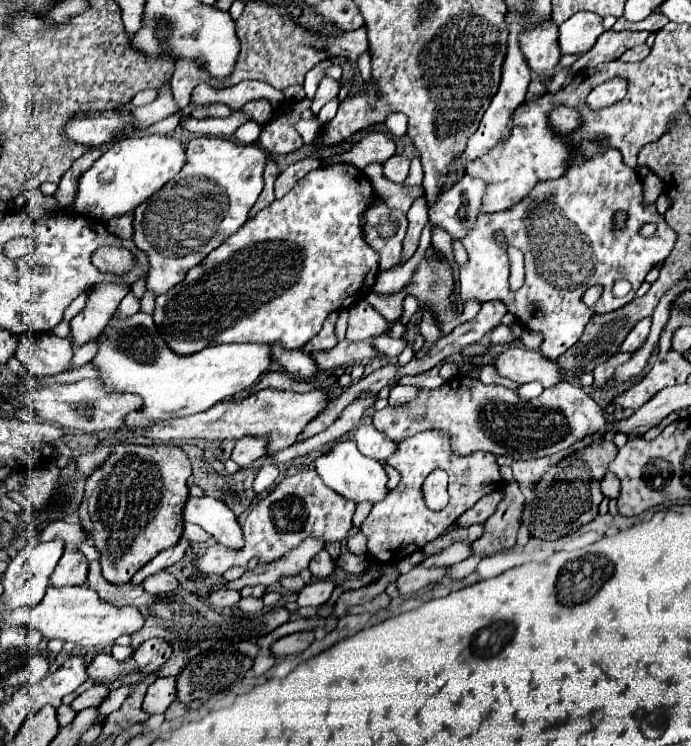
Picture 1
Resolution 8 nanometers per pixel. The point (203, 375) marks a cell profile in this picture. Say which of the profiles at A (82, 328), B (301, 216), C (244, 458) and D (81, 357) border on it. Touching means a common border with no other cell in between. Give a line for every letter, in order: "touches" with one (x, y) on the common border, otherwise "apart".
A: touches (104, 326)
B: touches (204, 347)
C: apart
D: touches (96, 350)

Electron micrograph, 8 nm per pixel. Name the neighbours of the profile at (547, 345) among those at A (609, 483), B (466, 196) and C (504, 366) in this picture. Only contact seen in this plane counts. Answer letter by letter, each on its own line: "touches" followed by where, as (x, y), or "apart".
A: apart
B: touches (471, 228)
C: touches (545, 356)

